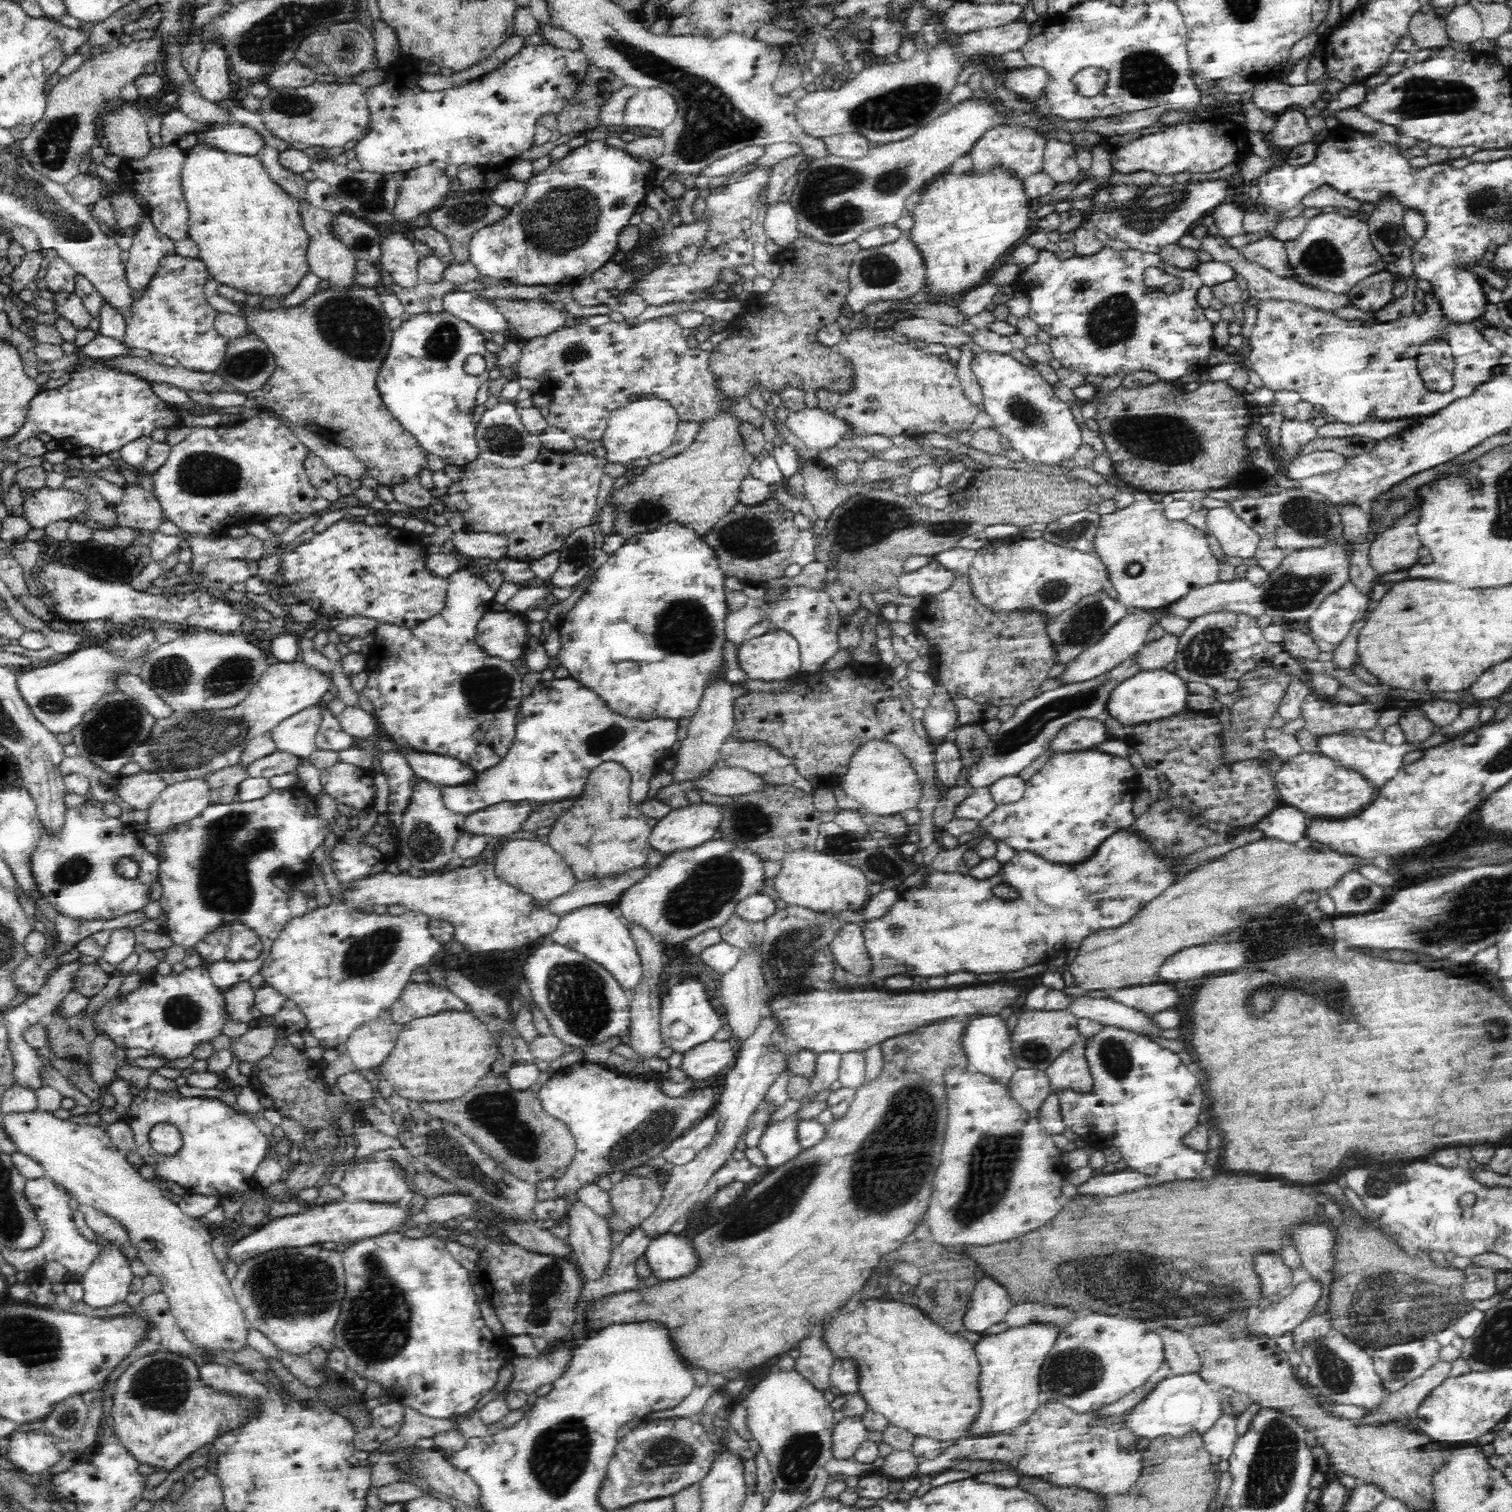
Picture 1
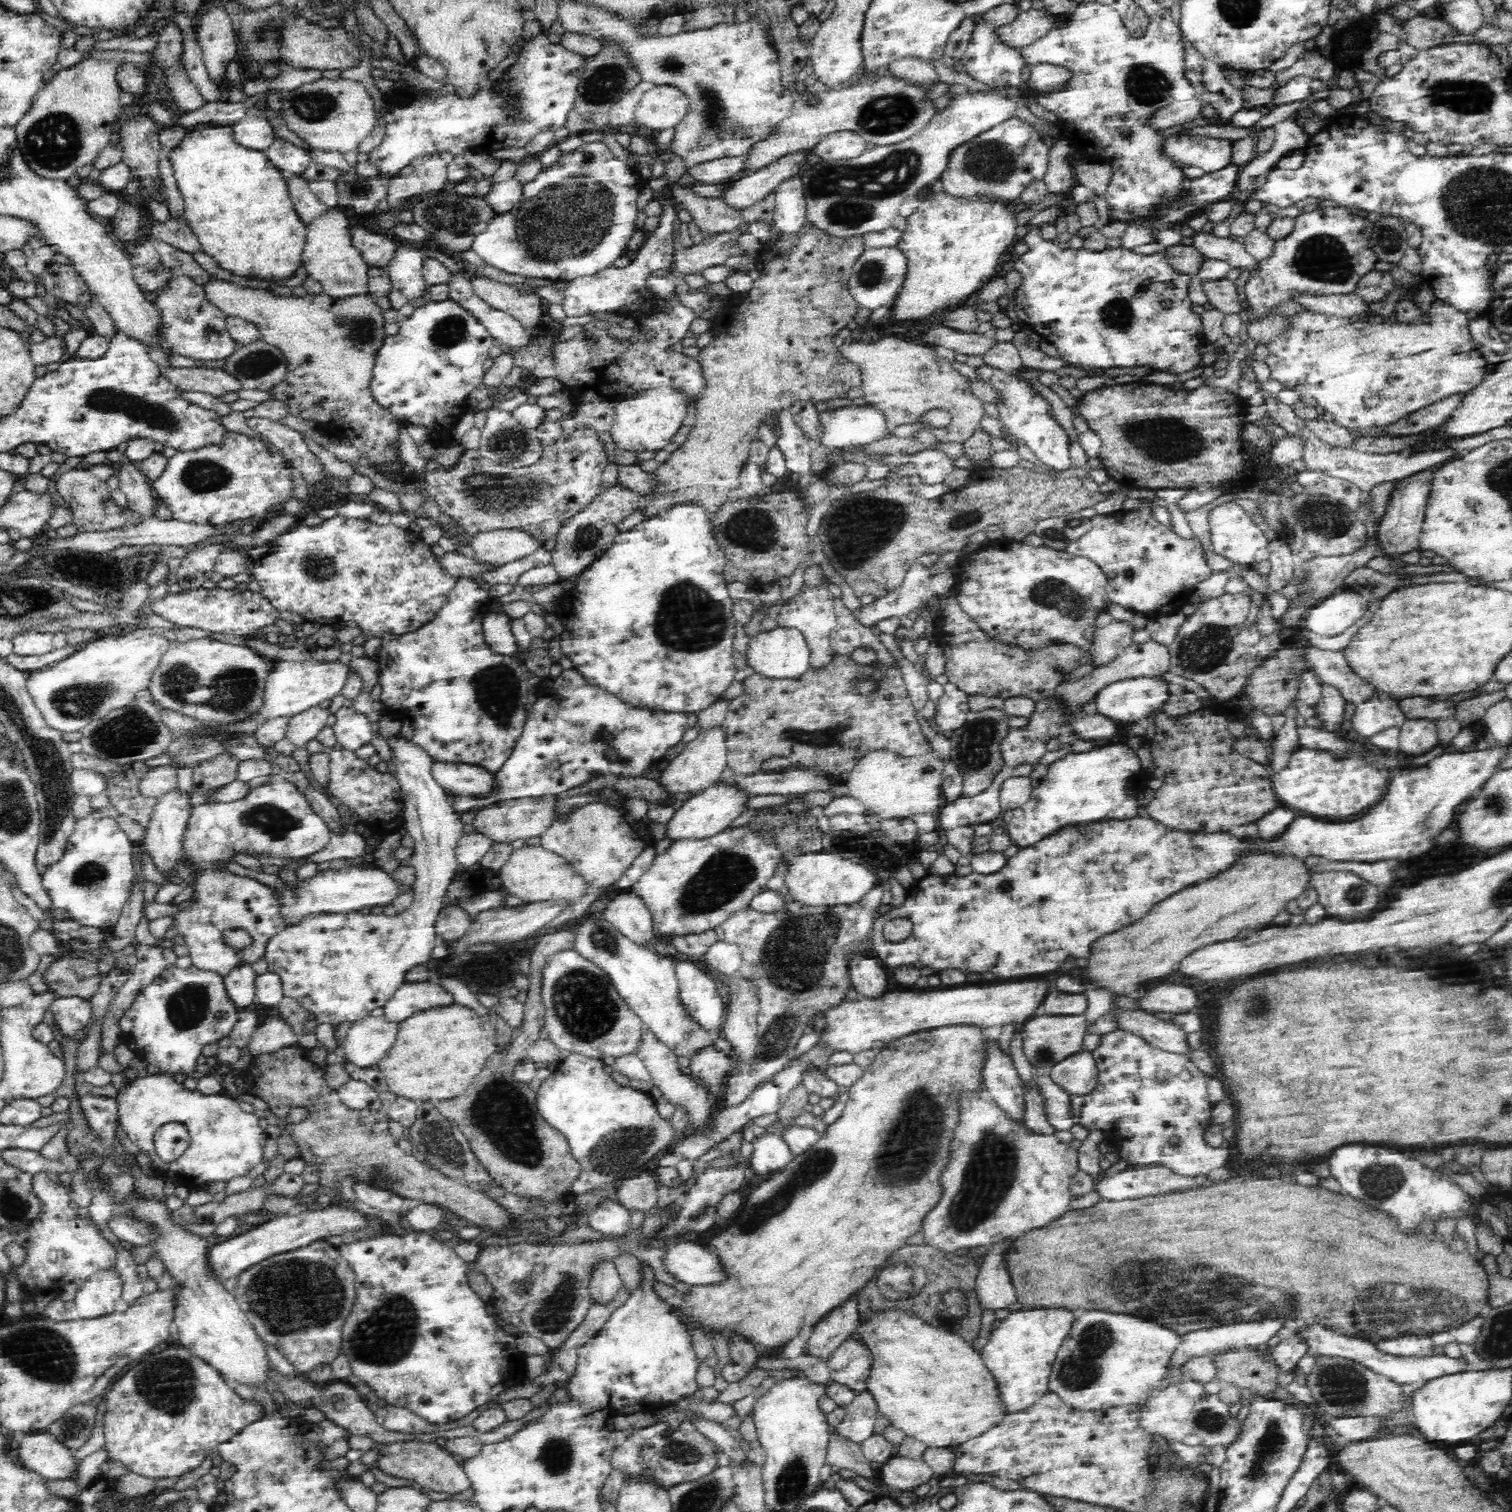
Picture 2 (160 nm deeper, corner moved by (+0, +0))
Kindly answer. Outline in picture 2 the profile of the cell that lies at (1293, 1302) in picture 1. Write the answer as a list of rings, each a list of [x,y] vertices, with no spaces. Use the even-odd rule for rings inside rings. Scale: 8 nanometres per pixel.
[[[1260,1318],[1250,1322],[1237,1322],[1217,1326],[1208,1330],[1202,1330],[1199,1326],[1195,1326],[1194,1332],[1187,1332],[1181,1335],[1178,1346],[1171,1354],[1170,1362],[1165,1368],[1165,1376],[1172,1376],[1175,1369],[1189,1361],[1191,1358],[1209,1356],[1213,1357],[1216,1353],[1226,1350],[1227,1348],[1244,1348],[1244,1347],[1260,1347],[1266,1346],[1268,1340],[1272,1336],[1278,1334],[1278,1330],[1282,1330],[1282,1326],[1286,1324],[1286,1318]]]

